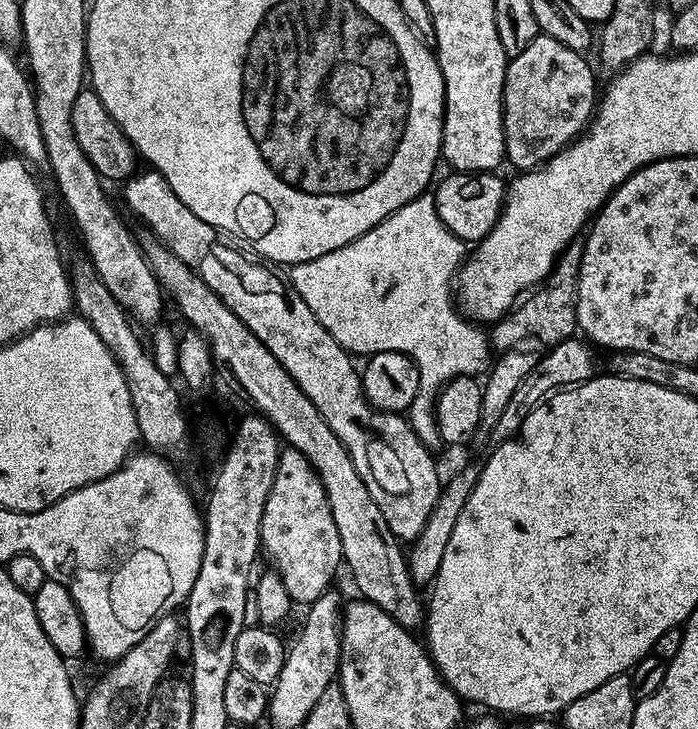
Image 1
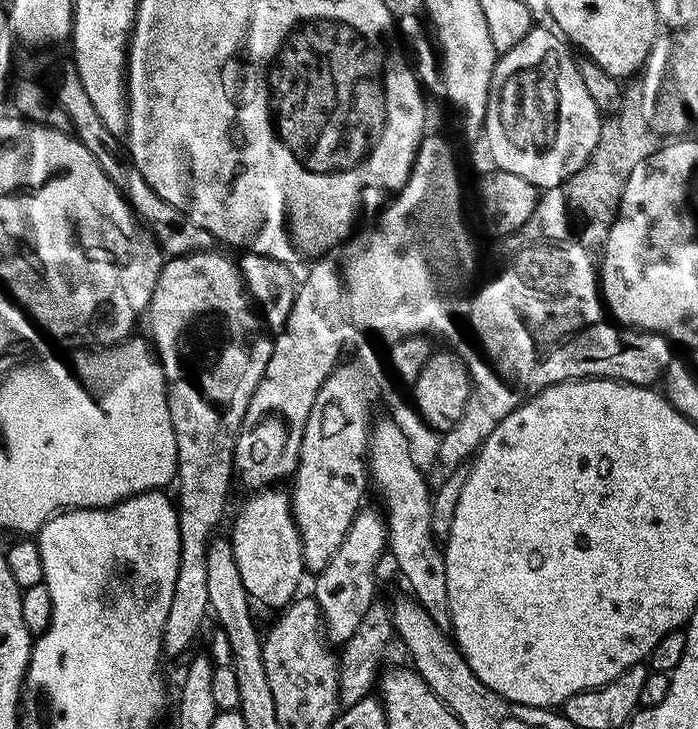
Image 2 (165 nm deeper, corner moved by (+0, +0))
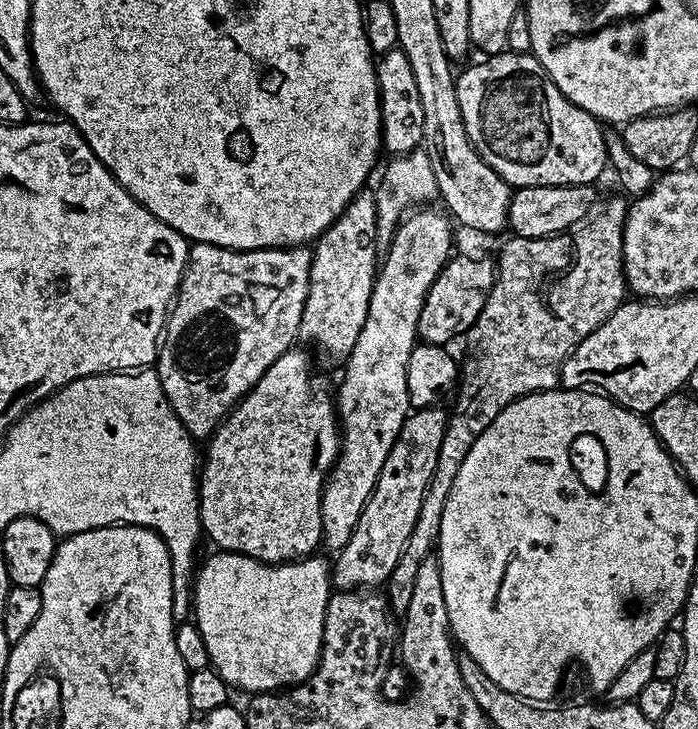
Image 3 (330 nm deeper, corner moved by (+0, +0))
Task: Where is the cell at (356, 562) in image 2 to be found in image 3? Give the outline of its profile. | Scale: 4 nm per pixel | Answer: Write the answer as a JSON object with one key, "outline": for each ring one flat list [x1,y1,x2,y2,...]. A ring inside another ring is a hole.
{"outline":[[440,406,421,408,413,411,404,419,402,430,382,466,378,482,358,518,358,526,354,530,350,542,346,542,346,546,341,552,335,553,334,563,330,568,333,589,341,592,355,592,357,590,376,590,387,585,394,566,398,566,398,558,402,558,406,538,410,538,410,530,414,530,414,522,418,522,424,495,428,493,428,484,438,466,438,454,442,450,442,438,448,425,448,416,446,412,443,412,444,410]]}

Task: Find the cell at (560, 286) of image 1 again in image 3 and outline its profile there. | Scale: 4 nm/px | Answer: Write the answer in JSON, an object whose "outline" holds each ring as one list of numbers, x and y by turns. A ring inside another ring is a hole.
{"outline":[[623,195,612,196,600,212,587,217,575,230,560,232,556,236,543,236,537,240,523,240,512,236,500,248,500,257,495,257,496,281,484,303,482,314,466,334,467,339,476,340,472,348,472,357,462,364,462,383,455,397,456,409,448,416,448,425,442,438,442,450,438,454,438,466,428,484,428,493,424,495,422,510,398,566,390,574,386,585,386,599,396,614,402,614,410,602,410,593,414,591,414,581,418,575,418,566,433,555,440,538,442,510,450,494,450,486,458,474,458,466,470,454,470,446,488,429,490,422,510,402,530,395,531,392,551,392,560,384,560,370,564,360,596,329,596,262,624,262,624,219,628,216,629,201]]}

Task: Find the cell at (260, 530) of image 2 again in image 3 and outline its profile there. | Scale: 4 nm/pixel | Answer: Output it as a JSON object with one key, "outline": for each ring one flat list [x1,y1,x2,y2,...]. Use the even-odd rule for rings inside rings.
{"outline":[[277,362,271,364,258,378,251,390,244,395,243,400,228,413,220,422,220,427,212,433,207,441,208,457,203,457,202,471,198,476,198,495,200,497,200,527,203,535,208,536,217,545,217,549,226,552,237,552,240,556,249,556,260,560,263,564,287,564,293,560,303,560,317,551,322,544,324,531,322,530,322,514,320,513,320,496,324,492,324,485,336,463,336,457,340,455,342,443,342,429,338,423,338,412,324,396,316,393,312,385,312,376,304,364,284,364]]}

